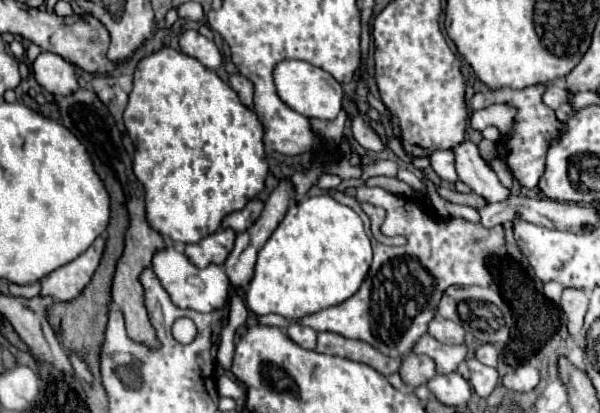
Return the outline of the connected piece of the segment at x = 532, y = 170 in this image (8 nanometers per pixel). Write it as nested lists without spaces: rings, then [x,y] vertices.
[[[544,84],[538,86],[530,86],[524,90],[512,90],[512,88],[488,88],[482,92],[476,92],[470,98],[470,110],[482,110],[488,108],[492,104],[508,104],[512,108],[516,108],[516,116],[514,116],[514,124],[510,128],[508,136],[502,136],[496,142],[496,156],[502,158],[512,176],[518,180],[518,184],[522,188],[536,188],[538,180],[544,172],[544,162],[546,162],[546,148],[550,146],[552,140],[556,140],[562,132],[564,132],[564,124],[556,118],[556,112],[544,104],[542,94],[546,92]]]

